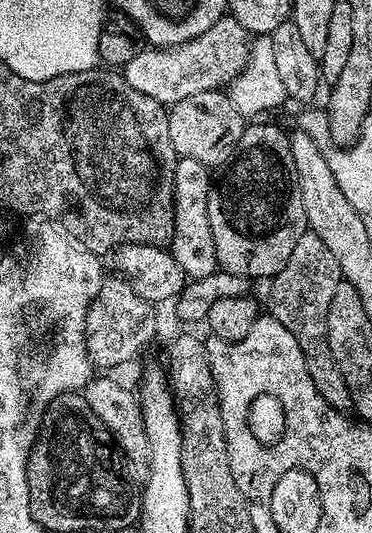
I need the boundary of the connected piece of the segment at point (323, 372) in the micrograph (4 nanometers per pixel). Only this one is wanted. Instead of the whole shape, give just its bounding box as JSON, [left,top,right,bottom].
[270,230,352,410]

